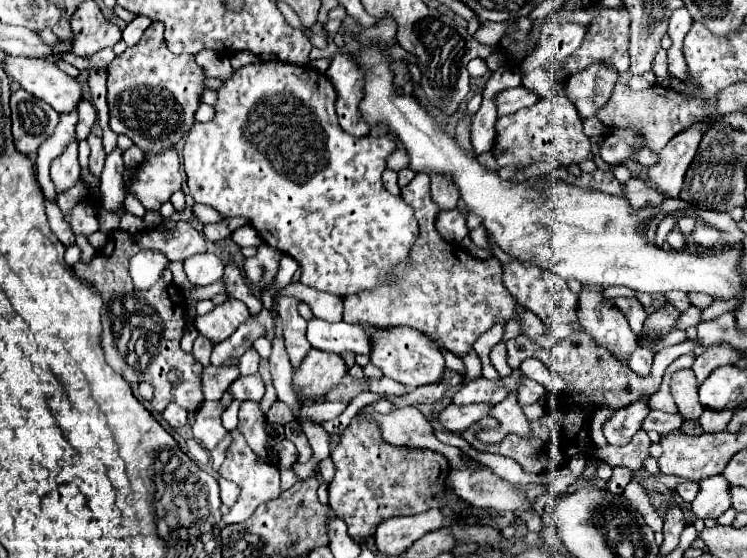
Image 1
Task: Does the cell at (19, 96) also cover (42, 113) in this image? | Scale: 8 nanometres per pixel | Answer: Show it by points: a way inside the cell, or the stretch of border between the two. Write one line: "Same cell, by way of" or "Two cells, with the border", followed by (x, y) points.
Same cell, by way of (35, 106), (40, 113)

